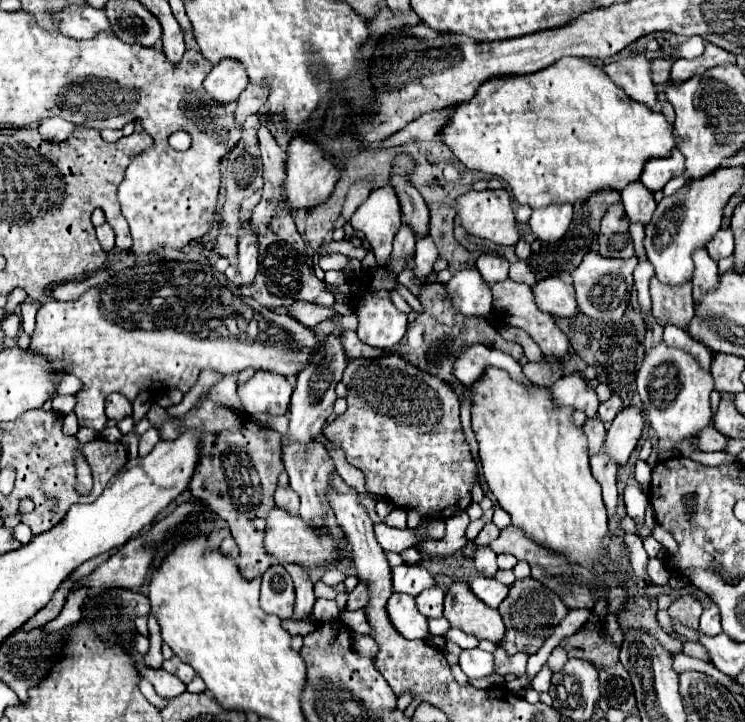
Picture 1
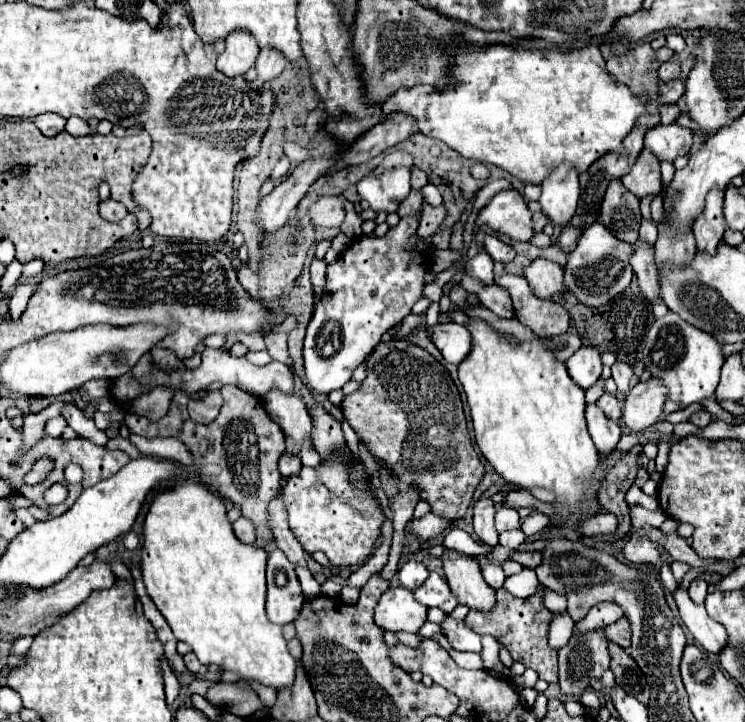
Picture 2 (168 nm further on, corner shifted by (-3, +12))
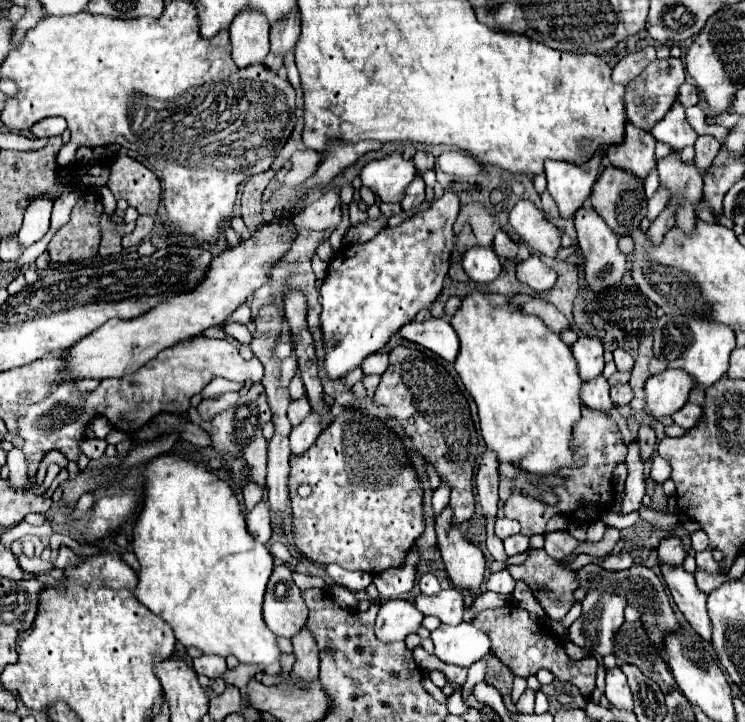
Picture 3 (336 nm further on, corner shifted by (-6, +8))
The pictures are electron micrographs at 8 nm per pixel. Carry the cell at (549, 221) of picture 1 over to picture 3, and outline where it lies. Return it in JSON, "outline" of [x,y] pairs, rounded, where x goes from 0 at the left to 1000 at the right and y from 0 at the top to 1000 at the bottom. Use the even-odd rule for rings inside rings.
{"outline":[[[803,205],[803,211],[797,211],[797,216],[784,227],[733,222],[730,241],[736,247],[736,266],[746,277],[754,302],[768,302],[781,280],[792,271],[805,241],[808,222],[803,222],[803,216],[808,216],[808,211],[811,205]]]}

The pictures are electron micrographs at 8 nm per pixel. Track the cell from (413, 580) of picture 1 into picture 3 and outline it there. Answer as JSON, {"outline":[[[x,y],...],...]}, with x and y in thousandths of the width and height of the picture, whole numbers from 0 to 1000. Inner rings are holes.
{"outline":[[[574,792],[574,795],[569,795],[569,798],[564,801],[564,806],[561,806],[561,817],[564,817],[566,823],[572,823],[572,825],[585,823],[585,820],[591,817],[591,806],[585,803],[585,798],[583,798],[580,792]]]}

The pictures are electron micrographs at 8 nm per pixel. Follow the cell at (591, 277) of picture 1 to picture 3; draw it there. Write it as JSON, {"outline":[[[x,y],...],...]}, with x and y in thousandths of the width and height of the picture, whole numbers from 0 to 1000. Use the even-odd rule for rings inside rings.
{"outline":[[[781,285],[773,296],[770,296],[770,310],[773,310],[773,321],[776,321],[776,338],[779,338],[779,349],[784,357],[784,385],[787,385],[787,396],[797,404],[805,404],[816,396],[827,396],[835,391],[835,382],[843,377],[846,366],[840,360],[840,355],[830,346],[830,330],[827,324],[813,313],[813,307],[803,299],[803,294],[797,294],[797,288],[787,288]]]}

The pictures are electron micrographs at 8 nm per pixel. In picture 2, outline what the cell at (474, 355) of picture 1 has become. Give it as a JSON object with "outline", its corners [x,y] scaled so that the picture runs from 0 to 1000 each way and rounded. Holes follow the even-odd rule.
{"outline":[[[600,446],[600,449],[587,449],[581,457],[581,476],[589,482],[595,496],[611,507],[616,507],[616,499],[630,493],[635,482],[632,460],[627,452]]]}

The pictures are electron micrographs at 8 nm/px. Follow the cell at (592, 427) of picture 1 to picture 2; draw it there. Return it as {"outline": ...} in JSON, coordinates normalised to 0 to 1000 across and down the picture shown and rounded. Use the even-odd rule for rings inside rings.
{"outline":[[[809,546],[804,554],[801,554],[804,565],[815,573],[815,579],[820,582],[831,582],[834,579],[834,560],[831,554],[826,551],[826,546]]]}

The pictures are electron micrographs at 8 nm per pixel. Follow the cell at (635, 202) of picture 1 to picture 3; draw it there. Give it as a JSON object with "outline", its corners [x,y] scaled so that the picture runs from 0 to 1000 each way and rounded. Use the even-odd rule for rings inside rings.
{"outline":[[[843,169],[838,183],[838,197],[824,199],[824,205],[816,205],[813,216],[827,233],[843,235],[864,249],[870,238],[881,230],[878,199],[881,194],[872,183],[851,177],[851,172]]]}

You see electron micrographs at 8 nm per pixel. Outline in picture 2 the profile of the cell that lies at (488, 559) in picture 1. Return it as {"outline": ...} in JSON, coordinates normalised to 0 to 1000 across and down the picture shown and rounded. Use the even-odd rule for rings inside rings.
{"outline":[[[646,690],[638,698],[638,712],[635,712],[635,734],[643,745],[646,753],[651,753],[654,759],[664,759],[667,751],[667,734],[662,729],[662,715],[664,715],[664,704],[662,695],[656,690]]]}

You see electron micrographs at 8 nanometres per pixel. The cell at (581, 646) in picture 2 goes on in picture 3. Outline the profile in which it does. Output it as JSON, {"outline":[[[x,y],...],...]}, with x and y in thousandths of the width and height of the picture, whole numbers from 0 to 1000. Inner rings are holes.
{"outline":[[[789,820],[787,828],[781,831],[781,853],[762,870],[765,884],[770,892],[779,898],[789,900],[797,906],[797,911],[808,914],[813,906],[821,906],[821,889],[824,878],[838,861],[838,842],[840,842],[840,828],[827,820]]]}

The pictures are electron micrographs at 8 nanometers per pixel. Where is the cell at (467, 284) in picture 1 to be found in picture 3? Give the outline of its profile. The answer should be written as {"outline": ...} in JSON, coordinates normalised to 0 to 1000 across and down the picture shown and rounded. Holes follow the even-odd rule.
{"outline":[[[636,341],[623,352],[620,368],[626,374],[626,380],[642,391],[642,393],[652,393],[668,385],[674,368],[671,360],[666,355],[666,349],[660,343],[647,343],[647,341]]]}

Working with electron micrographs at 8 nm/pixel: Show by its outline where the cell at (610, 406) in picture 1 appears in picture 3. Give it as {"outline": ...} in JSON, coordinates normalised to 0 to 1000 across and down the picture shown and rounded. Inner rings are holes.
{"outline":[[[827,482],[827,485],[824,485],[824,501],[827,501],[827,510],[830,510],[832,515],[848,512],[848,507],[851,507],[848,493],[846,493],[840,485],[835,485],[835,482]]]}

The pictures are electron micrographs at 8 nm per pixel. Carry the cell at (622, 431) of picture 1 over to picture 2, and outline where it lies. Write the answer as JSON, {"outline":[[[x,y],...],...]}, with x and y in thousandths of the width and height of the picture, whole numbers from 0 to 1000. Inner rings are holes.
{"outline":[[[879,524],[855,529],[836,557],[836,590],[842,590],[847,598],[868,596],[877,584],[885,582],[893,560],[893,546],[893,535]]]}

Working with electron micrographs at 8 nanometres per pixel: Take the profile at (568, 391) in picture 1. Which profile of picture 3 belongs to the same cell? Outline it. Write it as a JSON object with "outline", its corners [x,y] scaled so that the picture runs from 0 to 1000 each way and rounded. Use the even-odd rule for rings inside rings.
{"outline":[[[781,465],[768,476],[768,490],[776,499],[776,515],[781,526],[795,526],[808,518],[811,510],[811,485],[803,468]]]}

